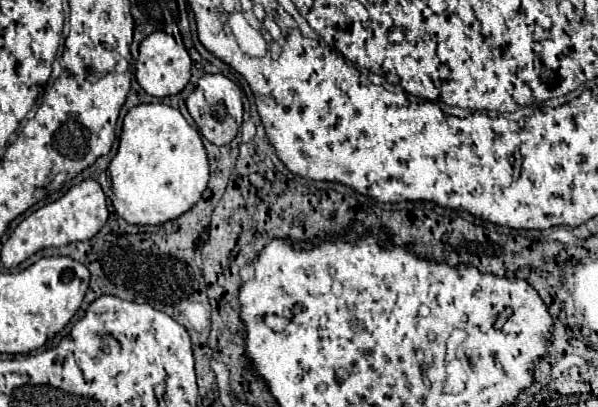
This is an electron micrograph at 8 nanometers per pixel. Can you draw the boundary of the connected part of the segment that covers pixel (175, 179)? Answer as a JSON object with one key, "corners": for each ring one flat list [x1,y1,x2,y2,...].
{"corners":[[139,104,123,120,117,156,109,164,115,212,129,224,163,224,191,210,209,182,209,162,201,136,177,108]]}

